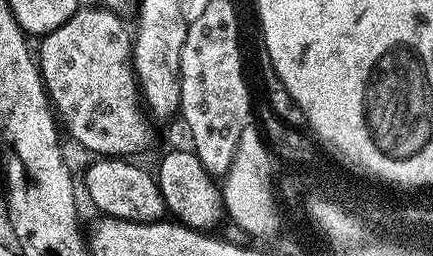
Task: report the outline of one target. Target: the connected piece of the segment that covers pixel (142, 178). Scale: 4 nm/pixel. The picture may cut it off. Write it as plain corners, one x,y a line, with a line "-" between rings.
101,156
82,177
82,185
88,188
88,197
109,218
117,221
143,221
151,223
165,216
164,200
160,194
160,182
132,159

